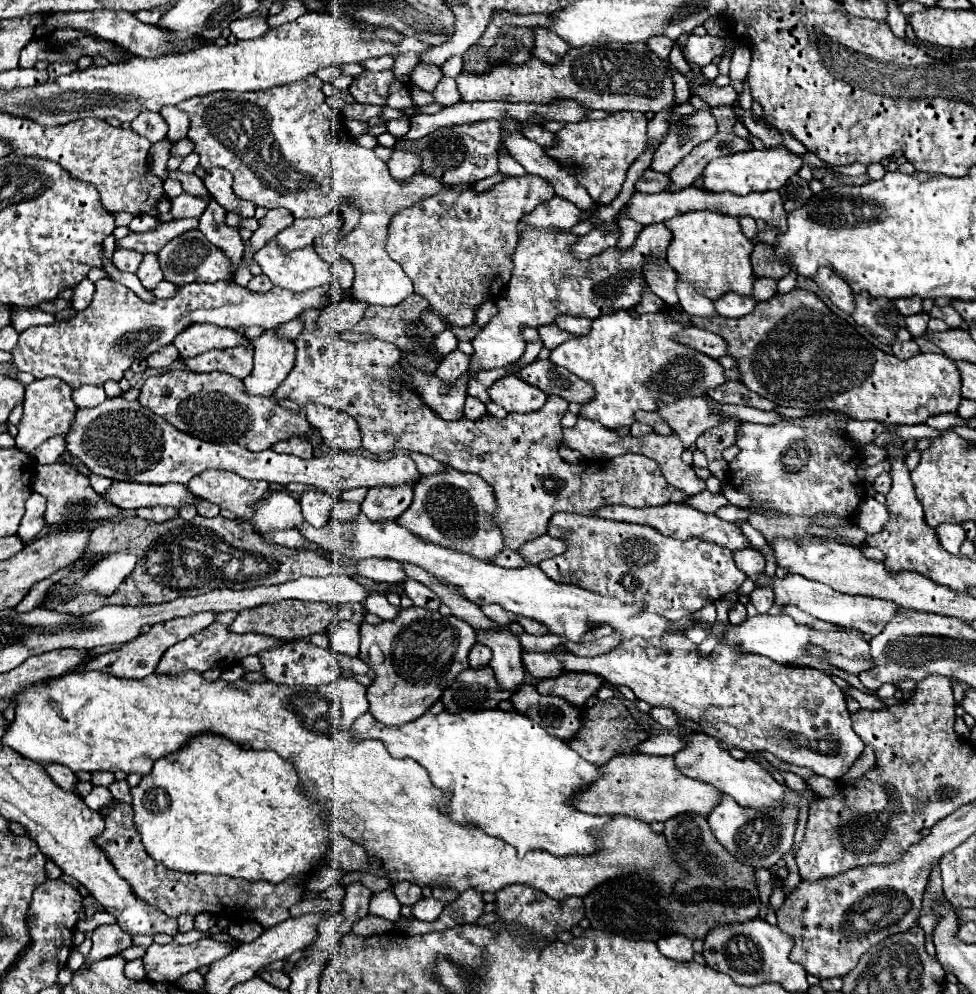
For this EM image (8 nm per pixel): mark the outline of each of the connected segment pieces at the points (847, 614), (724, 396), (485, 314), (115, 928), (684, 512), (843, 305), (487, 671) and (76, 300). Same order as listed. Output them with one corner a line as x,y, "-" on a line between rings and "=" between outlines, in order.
788,574
784,580
774,578
774,594
776,594
776,604
778,606
784,606
784,604
798,606
800,610
808,612
814,618
820,618
824,622
838,624
838,626
844,626
844,628
856,628
862,634
866,634
868,638
880,634
884,630
886,622
898,612
898,606
894,602
866,598
866,596
840,594
840,592
832,590
830,586
806,580
804,576
798,576
798,574
=
724,382
724,386
716,386
716,390
708,390
708,396
722,404
746,404
760,410
774,410
776,404
758,396
756,392
748,390
742,382
=
484,302
474,310
474,324
482,328
494,318
494,314
496,314
496,302
=
112,924
108,928
100,926
92,932
90,938
92,938
92,950
86,958
92,958
92,960
120,954
122,950
126,950
132,944
130,936
124,930
120,930
118,924
=
664,504
664,506
656,506
656,508
630,508
630,506
604,506
600,510
596,510
596,516
604,518
604,520
616,520
616,522
632,522
632,524
646,524
650,528
656,528
660,534
676,538
676,540
688,540
690,536
694,538
704,538
708,542
720,544
728,550
742,550
748,548
750,542
746,540
746,536
740,532
740,528
732,522
724,522
714,514
704,514
688,504
=
828,268
818,270
818,274
812,280
830,298
830,302
834,306
844,310
846,314
852,314
852,310
854,310
854,296
852,296
852,290
850,290
848,282
844,282
840,276
832,274
832,270
828,270
=
490,666
468,668
456,676
450,688
444,690
442,702
448,712
492,710
498,702
508,700
514,690
500,690
=
80,282
80,284
74,288
70,308
76,310
76,312
86,310
88,304
92,302
92,296
94,296
94,284
92,284
92,282

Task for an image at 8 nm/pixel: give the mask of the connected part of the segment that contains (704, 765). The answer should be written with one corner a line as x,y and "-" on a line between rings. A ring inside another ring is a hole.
702,732
682,734
682,740
686,742
684,748
674,754
676,768
682,774
688,774
690,778
698,778
706,784
712,784
718,792
732,796
740,806
748,806
754,810
768,810
784,798
786,786
778,784
756,760
752,760
752,758
734,760
726,750
722,750
718,746
716,738
708,738

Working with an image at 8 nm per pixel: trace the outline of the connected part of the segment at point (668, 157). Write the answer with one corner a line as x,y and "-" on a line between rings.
698,110
694,116
688,116
670,126
668,138
656,148
650,170
670,172
676,162
680,162
694,146
710,140
716,134
716,120
710,112

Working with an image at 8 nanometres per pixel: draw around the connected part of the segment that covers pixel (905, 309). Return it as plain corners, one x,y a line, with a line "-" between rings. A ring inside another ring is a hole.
900,298
894,304
902,316
912,316
912,314
922,312
922,300
920,298

